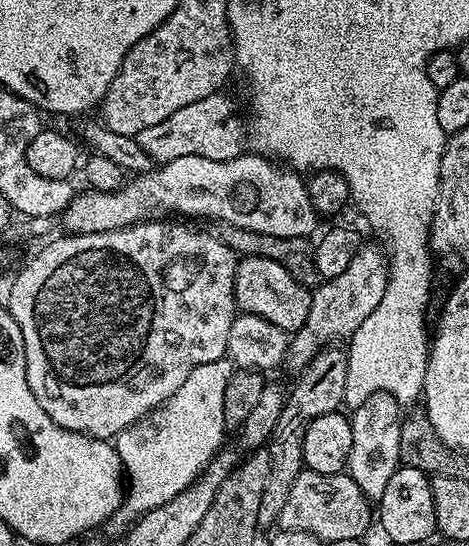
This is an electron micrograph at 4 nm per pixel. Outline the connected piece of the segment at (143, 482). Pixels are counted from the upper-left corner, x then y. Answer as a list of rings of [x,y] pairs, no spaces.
[[[226,357],[209,365],[197,365],[181,389],[167,400],[160,419],[127,427],[115,436],[113,442],[129,480],[121,508],[121,515],[125,518],[134,520],[173,501],[177,493],[191,486],[203,474],[212,457],[224,446],[223,398],[225,385],[233,379],[231,371],[233,364]]]

